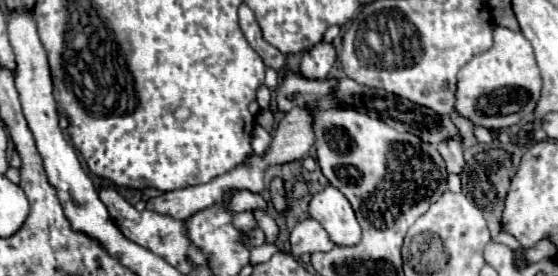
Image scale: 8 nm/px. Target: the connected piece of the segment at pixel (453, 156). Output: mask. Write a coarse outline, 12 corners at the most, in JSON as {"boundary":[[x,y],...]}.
{"boundary":[[440,143],[438,151],[448,173],[460,175],[464,155],[460,143]]}

